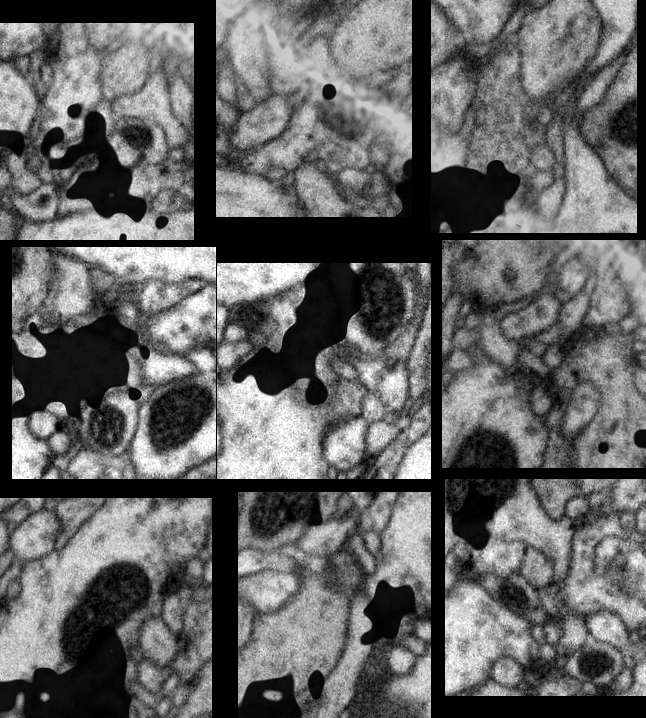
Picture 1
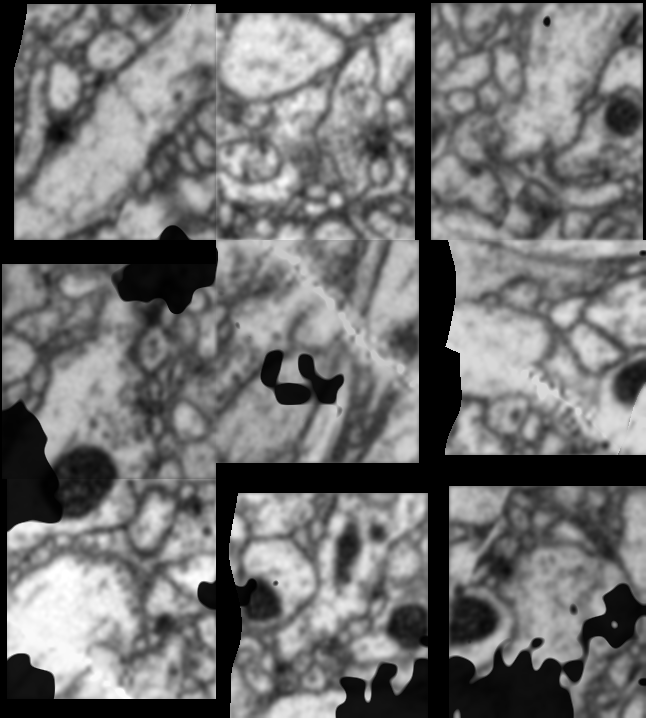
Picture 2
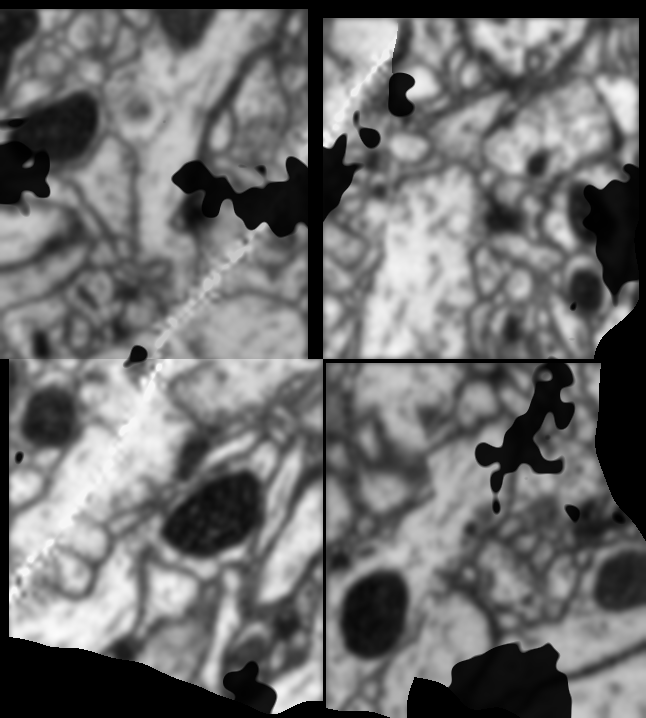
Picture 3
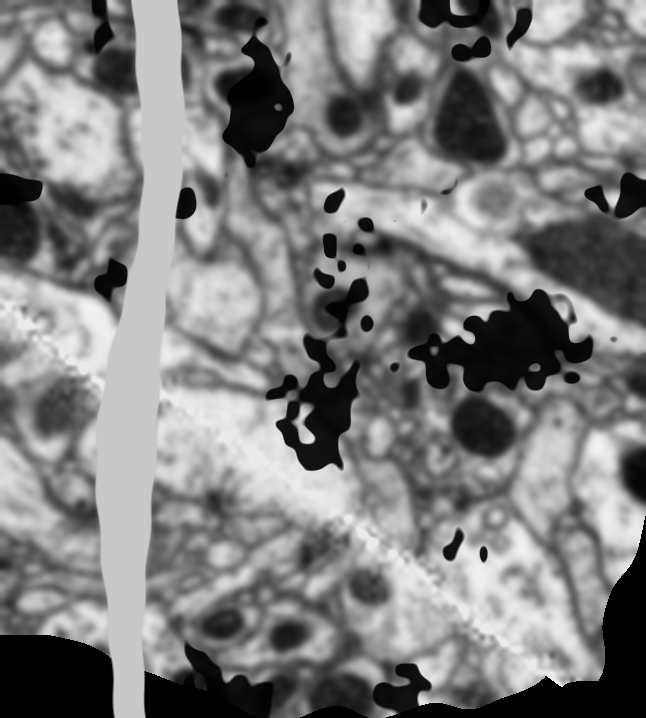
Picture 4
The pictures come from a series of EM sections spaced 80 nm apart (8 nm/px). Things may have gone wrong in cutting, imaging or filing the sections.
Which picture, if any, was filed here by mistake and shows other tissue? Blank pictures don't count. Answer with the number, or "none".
none

